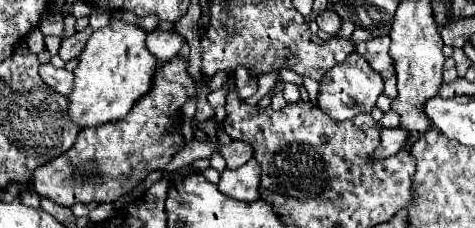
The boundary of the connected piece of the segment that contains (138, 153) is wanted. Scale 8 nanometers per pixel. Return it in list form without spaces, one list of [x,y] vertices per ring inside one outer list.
[[[180,57],[158,67],[150,93],[138,99],[122,121],[82,129],[68,153],[62,153],[58,159],[50,161],[50,165],[40,165],[34,171],[34,191],[38,197],[46,197],[64,207],[92,201],[112,203],[142,183],[148,173],[162,171],[184,145],[180,129],[174,127],[172,121],[184,101],[196,97],[196,83],[188,75],[186,67],[188,63]]]

